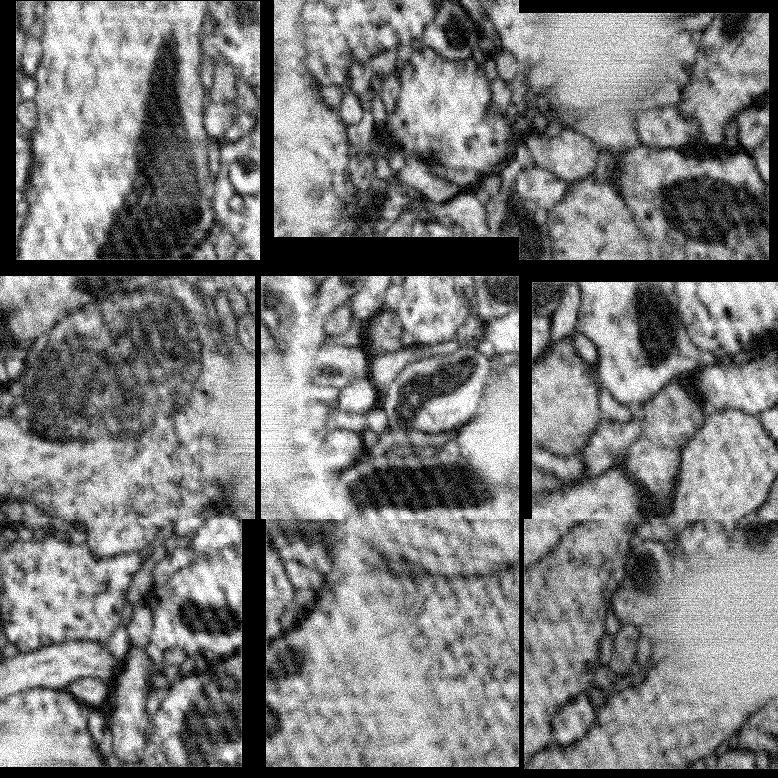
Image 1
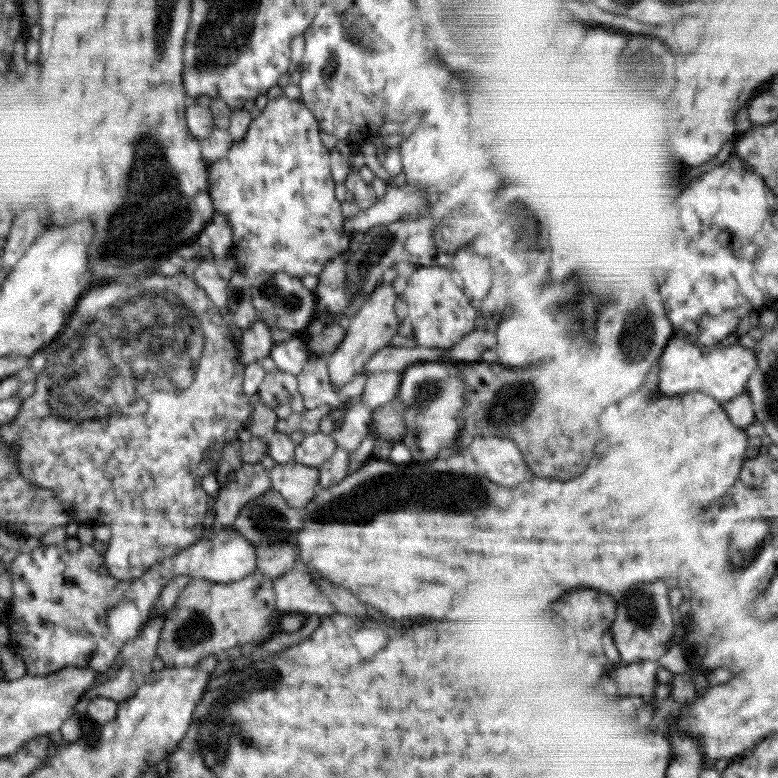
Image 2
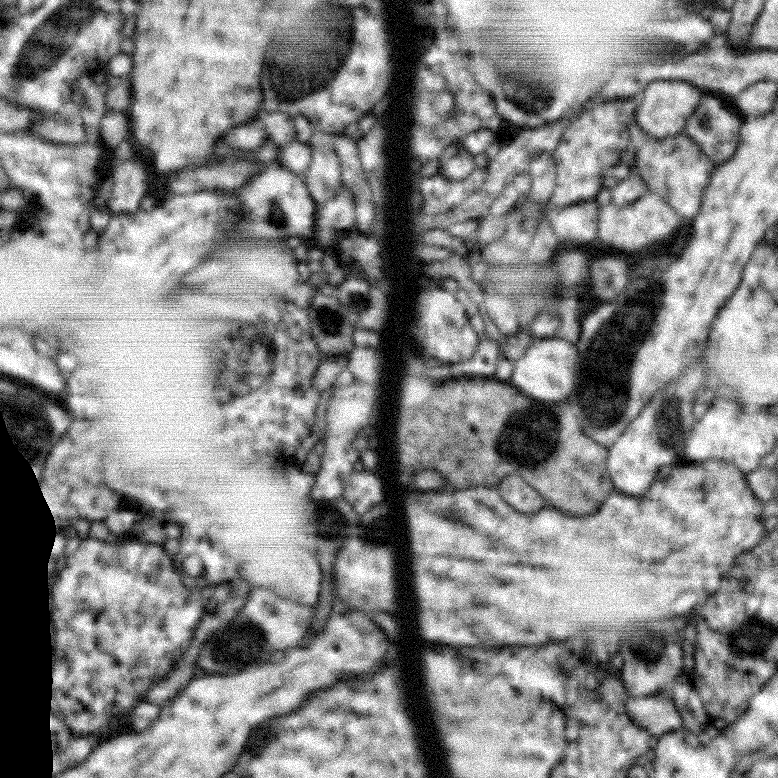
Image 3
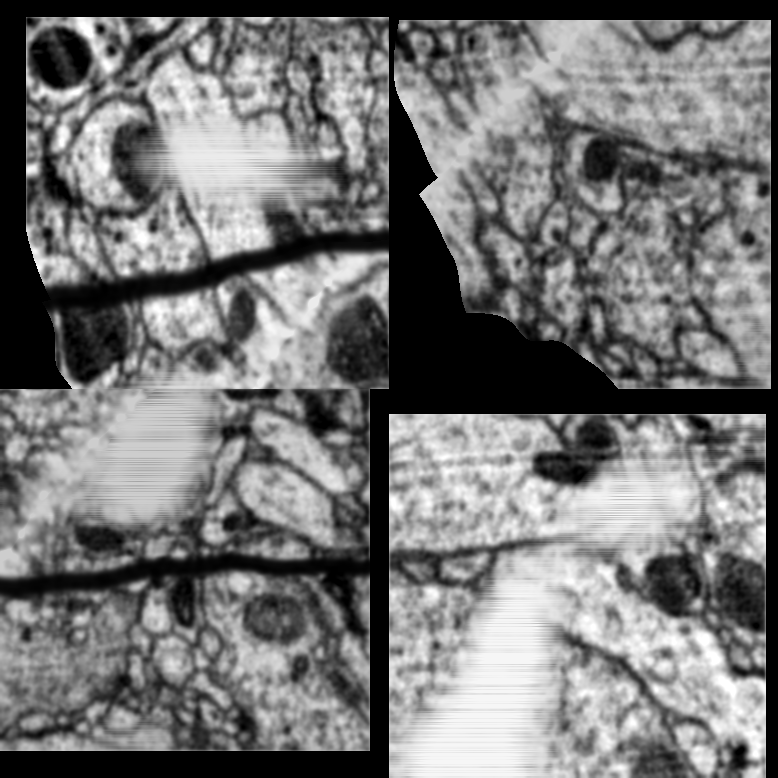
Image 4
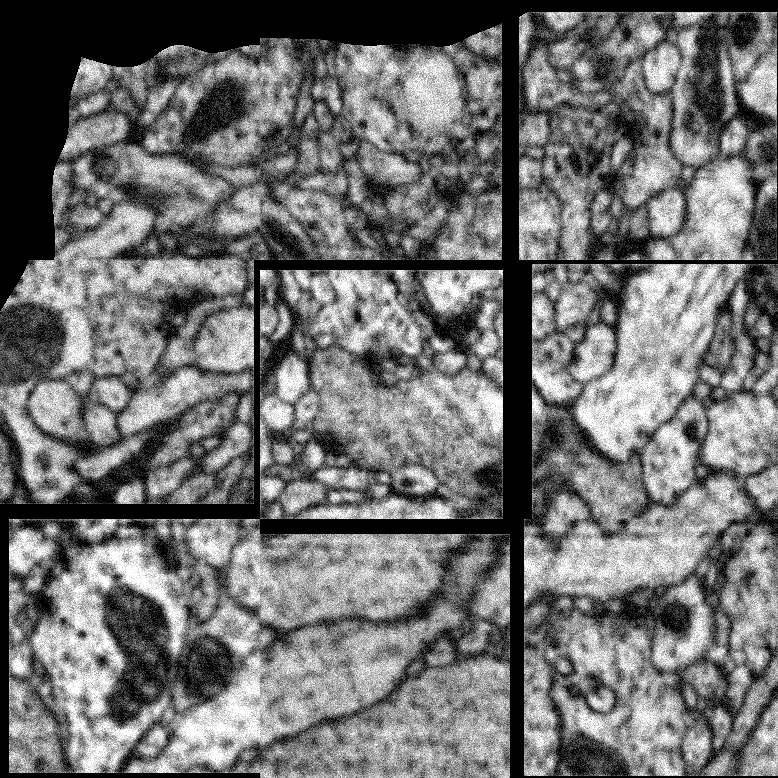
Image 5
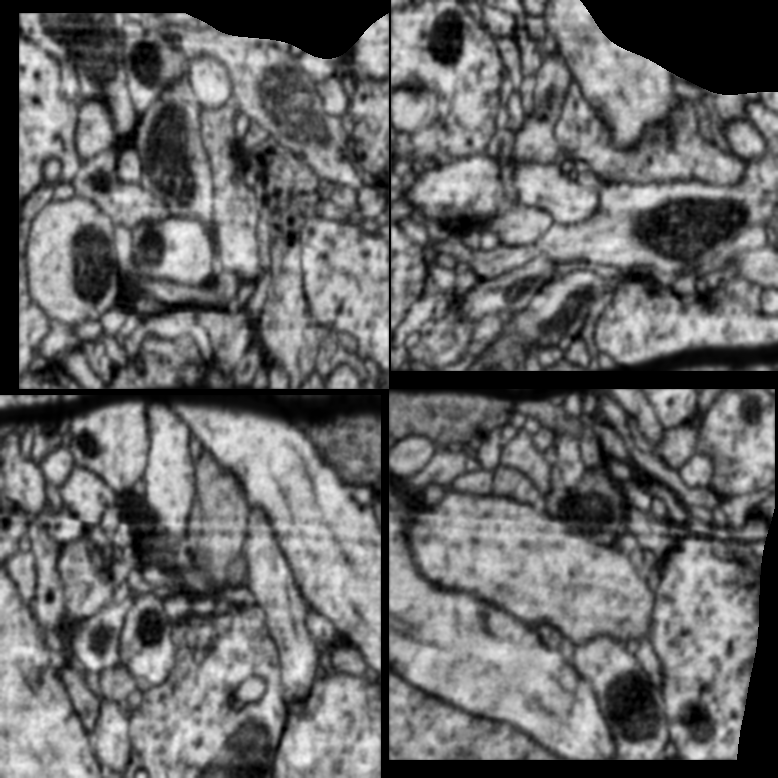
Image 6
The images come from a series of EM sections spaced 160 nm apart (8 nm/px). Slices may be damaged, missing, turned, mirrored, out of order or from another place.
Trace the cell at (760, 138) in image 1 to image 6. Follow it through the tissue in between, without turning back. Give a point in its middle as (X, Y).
(27, 121)

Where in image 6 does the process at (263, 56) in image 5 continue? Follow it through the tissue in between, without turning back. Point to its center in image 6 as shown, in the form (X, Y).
(581, 133)

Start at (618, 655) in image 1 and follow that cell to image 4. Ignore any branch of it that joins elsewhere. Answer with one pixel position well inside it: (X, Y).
(584, 226)

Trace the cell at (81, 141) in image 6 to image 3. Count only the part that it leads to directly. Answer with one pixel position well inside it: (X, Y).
(758, 99)

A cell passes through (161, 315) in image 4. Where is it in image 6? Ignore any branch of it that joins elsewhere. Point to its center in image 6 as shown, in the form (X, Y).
(108, 433)

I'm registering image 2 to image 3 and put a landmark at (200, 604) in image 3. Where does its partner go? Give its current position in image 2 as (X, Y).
(138, 603)

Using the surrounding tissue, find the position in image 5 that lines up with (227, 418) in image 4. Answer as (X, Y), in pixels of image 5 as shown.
(258, 146)

